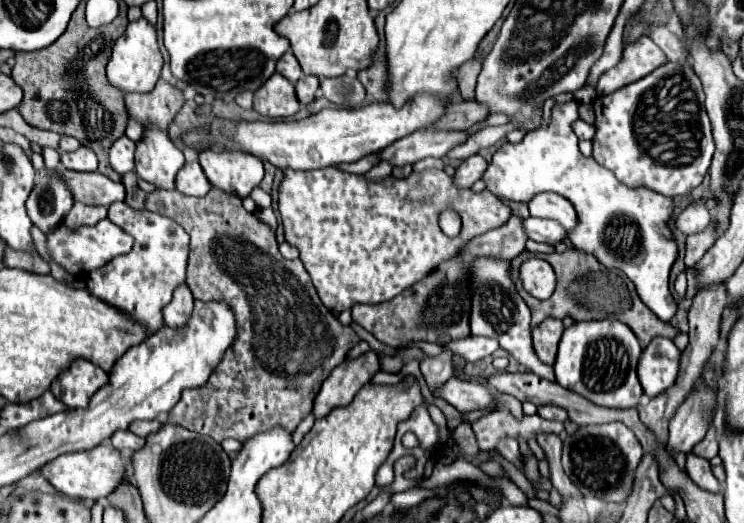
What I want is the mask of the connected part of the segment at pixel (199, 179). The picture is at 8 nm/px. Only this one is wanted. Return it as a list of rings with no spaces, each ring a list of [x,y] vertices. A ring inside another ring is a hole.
[[[184,147],[182,152],[185,157],[185,163],[190,164],[184,164],[180,174],[176,176],[176,190],[186,194],[186,196],[206,196],[210,192],[212,184],[208,182],[206,174],[202,172],[202,168],[198,164],[199,151]]]

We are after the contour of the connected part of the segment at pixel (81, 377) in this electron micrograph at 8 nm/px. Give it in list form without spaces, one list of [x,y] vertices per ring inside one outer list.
[[[78,360],[52,382],[50,390],[66,408],[84,408],[106,382],[108,374],[100,366]]]

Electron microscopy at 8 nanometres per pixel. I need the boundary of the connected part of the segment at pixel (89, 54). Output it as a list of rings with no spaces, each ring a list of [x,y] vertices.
[[[82,2],[72,14],[68,30],[64,30],[52,46],[28,54],[16,52],[16,66],[12,68],[14,82],[24,90],[24,100],[18,106],[22,118],[30,126],[74,136],[80,144],[90,146],[100,160],[98,172],[112,180],[120,180],[120,174],[108,166],[108,150],[120,136],[124,136],[128,114],[124,94],[106,78],[106,64],[116,38],[124,34],[126,26],[128,18],[124,6],[112,24],[96,30],[90,28],[84,20]]]

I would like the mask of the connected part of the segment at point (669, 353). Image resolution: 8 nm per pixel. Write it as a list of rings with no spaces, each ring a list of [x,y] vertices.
[[[654,338],[648,348],[644,348],[638,364],[638,380],[642,390],[654,398],[664,394],[678,380],[680,350],[668,338]]]

